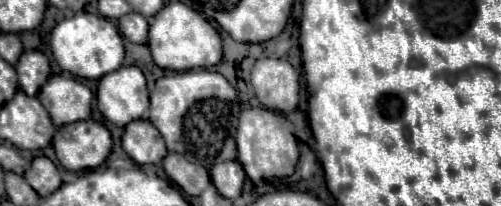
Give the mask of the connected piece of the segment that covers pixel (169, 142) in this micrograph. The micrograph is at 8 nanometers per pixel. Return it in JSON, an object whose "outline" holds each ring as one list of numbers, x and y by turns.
{"outline":[[188,70,178,72,174,76,162,76,160,80,156,80,156,88,150,92,150,122,162,132,168,152,178,152,186,156,186,160,202,164,208,170,214,164,220,164,222,160,236,158,234,132,238,126,238,114,240,104,234,86,222,74,210,70]]}

